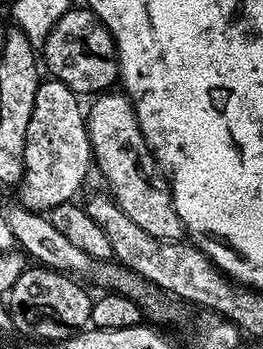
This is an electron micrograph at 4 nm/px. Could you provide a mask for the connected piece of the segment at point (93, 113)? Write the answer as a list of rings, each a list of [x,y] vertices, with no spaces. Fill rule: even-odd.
[[[120,90],[105,91],[93,100],[96,101],[90,106],[87,105],[86,108],[88,137],[92,143],[95,167],[98,172],[100,168],[101,174],[108,179],[112,186],[110,192],[116,204],[126,214],[126,218],[131,218],[136,225],[142,226],[142,230],[146,230],[146,234],[150,234],[159,240],[180,240],[184,236],[184,227],[178,218],[178,210],[174,208],[172,185],[169,184],[167,175],[162,171],[161,165],[157,164],[146,138],[138,126],[136,107]]]

